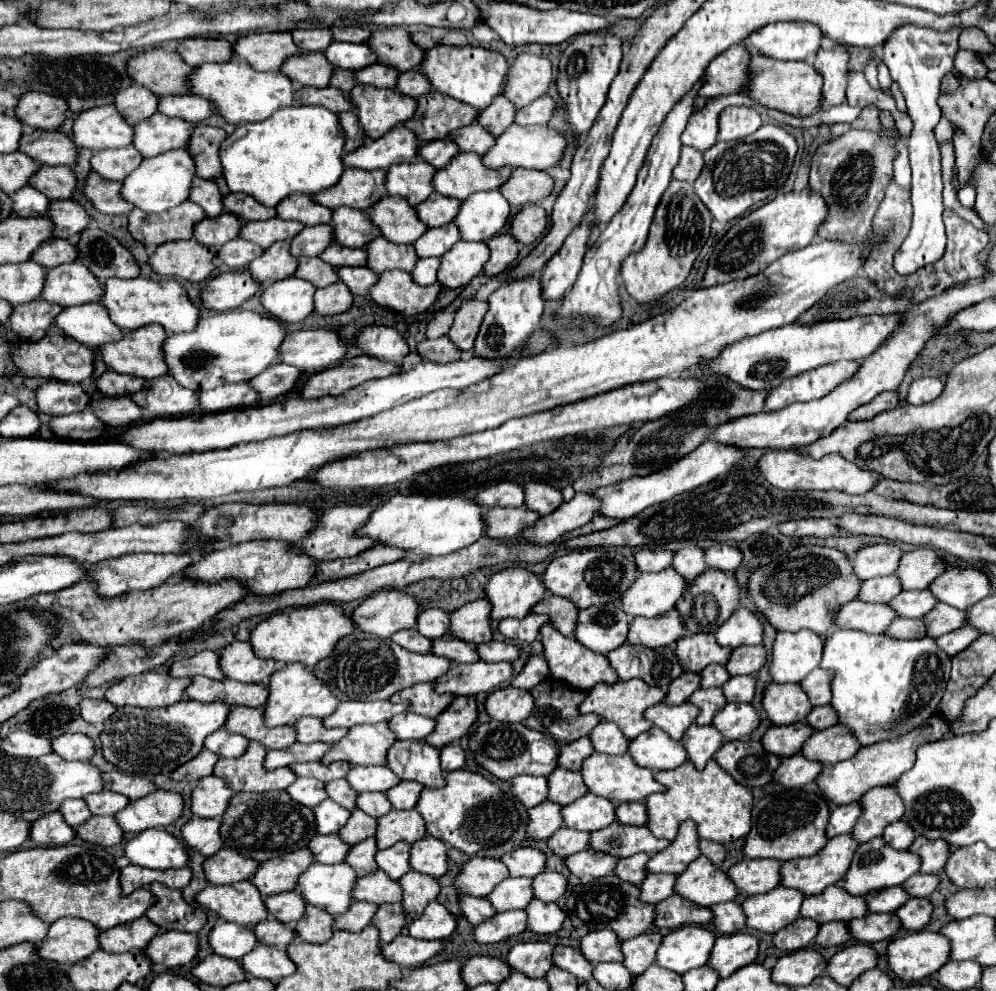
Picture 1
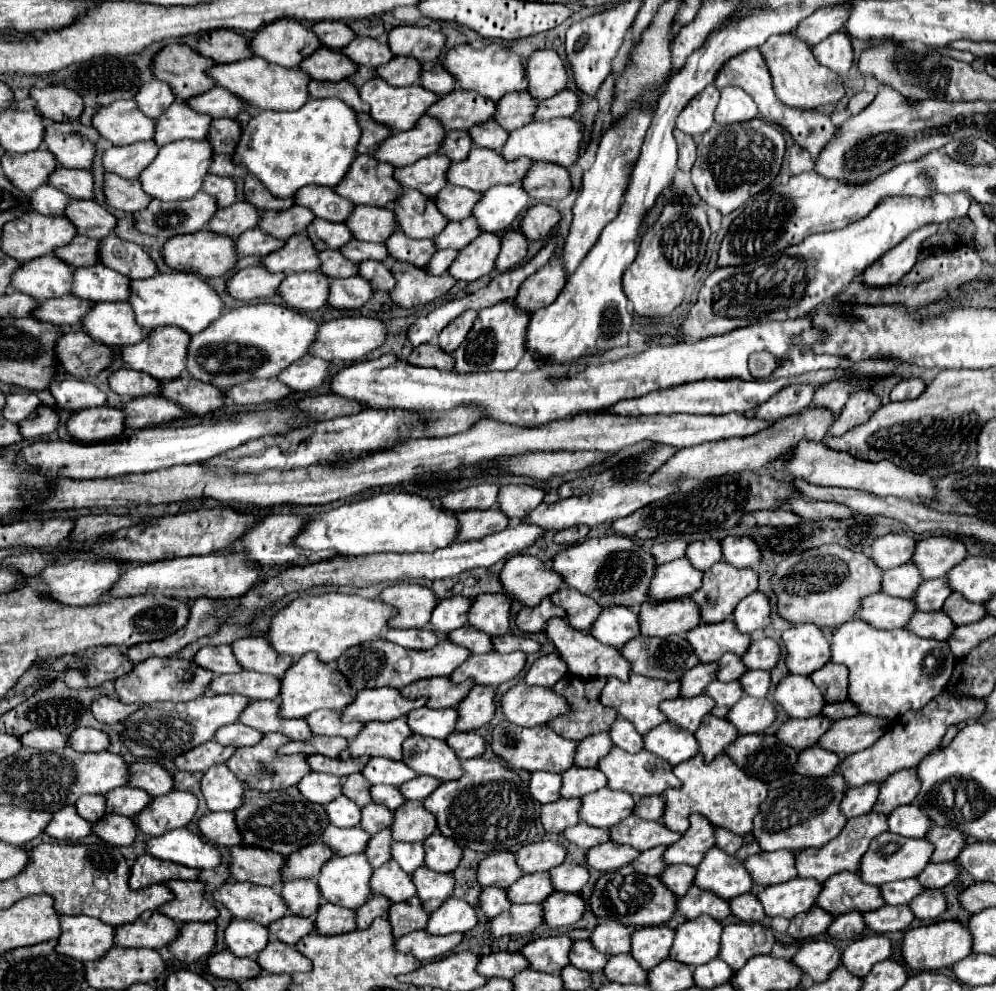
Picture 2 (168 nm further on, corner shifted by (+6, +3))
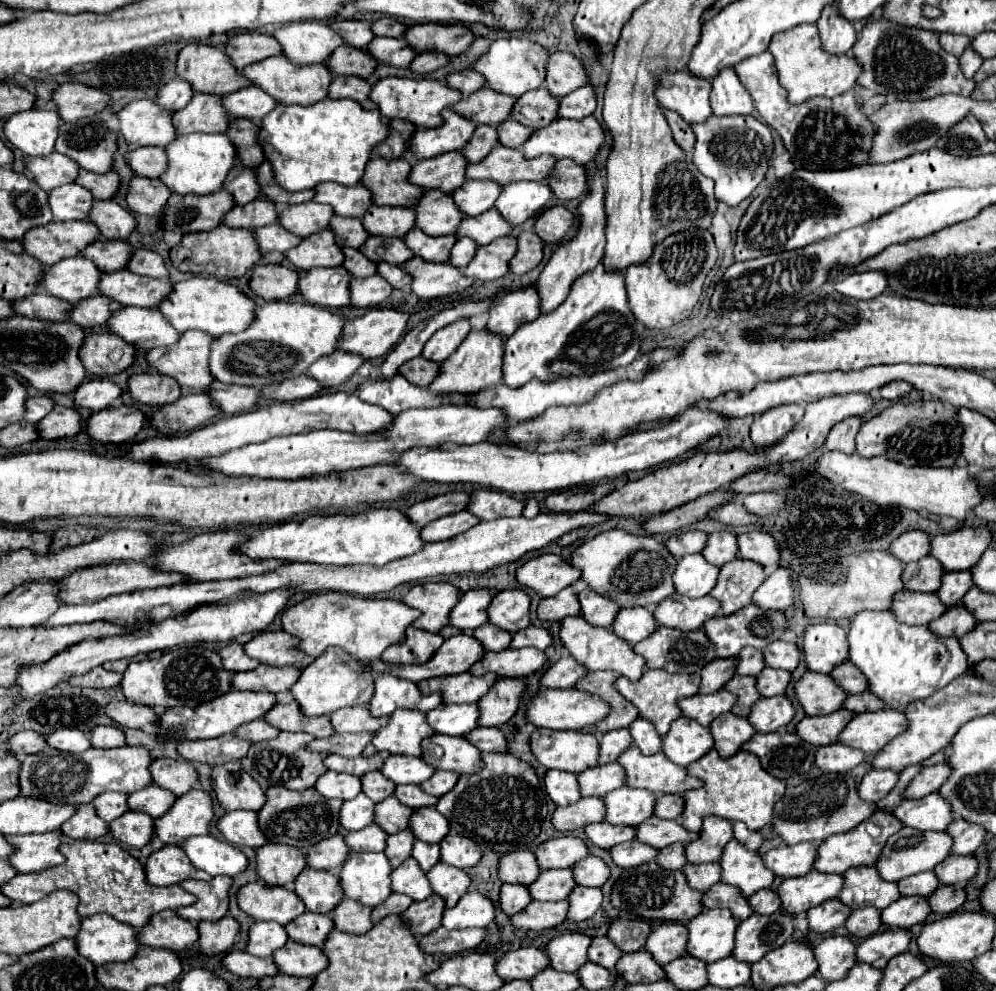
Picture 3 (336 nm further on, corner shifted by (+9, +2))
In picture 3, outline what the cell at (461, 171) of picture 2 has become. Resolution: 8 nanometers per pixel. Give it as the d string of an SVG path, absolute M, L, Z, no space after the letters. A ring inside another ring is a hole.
M497 144L483 162L467 166L467 178L497 180L499 184L511 184L515 180L547 180L555 162L557 160L553 156L539 156L529 160L523 156L523 152ZM501 174L513 174L513 178L501 178Z

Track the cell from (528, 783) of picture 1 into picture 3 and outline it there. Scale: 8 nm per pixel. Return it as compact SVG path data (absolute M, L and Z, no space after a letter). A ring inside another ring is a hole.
M549 770L545 776L545 790L557 806L569 806L581 798L577 776L571 772Z

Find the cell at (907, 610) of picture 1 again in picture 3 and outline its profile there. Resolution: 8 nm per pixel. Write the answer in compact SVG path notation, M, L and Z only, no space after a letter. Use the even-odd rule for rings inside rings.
M963 570L963 572L947 572L943 576L943 584L939 588L939 598L947 604L947 606L955 606L961 602L961 598L969 592L971 588L971 572Z

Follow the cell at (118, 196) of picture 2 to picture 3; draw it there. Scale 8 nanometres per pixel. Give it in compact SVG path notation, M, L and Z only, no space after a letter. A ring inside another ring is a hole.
M137 176L129 184L127 202L133 212L155 216L155 214L163 214L163 208L171 194L173 192L163 182Z

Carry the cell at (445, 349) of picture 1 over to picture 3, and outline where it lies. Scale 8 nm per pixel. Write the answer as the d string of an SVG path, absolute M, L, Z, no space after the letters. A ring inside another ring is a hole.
M417 356L399 368L399 374L415 386L429 386L431 380L437 376L437 372L439 364L429 362L423 356Z

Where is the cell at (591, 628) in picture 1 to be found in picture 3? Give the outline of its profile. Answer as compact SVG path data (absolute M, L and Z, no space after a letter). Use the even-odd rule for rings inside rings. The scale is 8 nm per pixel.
M623 608L619 610L611 628L619 638L627 640L629 644L637 644L639 640L651 636L657 624L647 608Z

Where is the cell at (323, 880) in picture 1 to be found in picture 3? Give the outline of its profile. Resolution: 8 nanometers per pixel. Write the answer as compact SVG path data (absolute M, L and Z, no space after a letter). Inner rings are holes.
M383 852L351 854L339 872L341 888L347 898L359 900L367 906L379 906L391 896L393 866Z

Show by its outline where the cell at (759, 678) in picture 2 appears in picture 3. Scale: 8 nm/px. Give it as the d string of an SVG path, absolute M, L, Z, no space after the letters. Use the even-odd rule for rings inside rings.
M765 668L765 670L757 676L757 688L759 688L761 696L785 694L789 682L791 682L791 672L787 672L787 670Z

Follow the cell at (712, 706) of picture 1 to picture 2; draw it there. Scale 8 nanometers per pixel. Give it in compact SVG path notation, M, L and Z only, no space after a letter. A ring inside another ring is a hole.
M714 681L710 683L710 687L706 687L704 695L710 695L714 699L714 711L710 711L716 717L726 717L728 709L742 697L742 687L738 681L732 683L722 683L722 681Z

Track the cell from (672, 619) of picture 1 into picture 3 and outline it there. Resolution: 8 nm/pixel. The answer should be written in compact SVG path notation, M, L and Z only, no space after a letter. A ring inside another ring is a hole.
M675 594L675 598L663 600L653 612L659 624L677 630L697 630L717 614L719 602L713 596L687 598L679 594Z

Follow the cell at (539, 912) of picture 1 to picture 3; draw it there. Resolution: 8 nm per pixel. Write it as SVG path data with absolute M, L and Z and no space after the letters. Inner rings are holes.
M577 886L569 896L569 920L587 920L591 918L603 904L603 892L601 888L587 888Z

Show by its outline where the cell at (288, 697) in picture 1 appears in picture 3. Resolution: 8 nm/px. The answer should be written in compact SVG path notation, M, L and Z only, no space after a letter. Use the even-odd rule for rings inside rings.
M327 648L325 654L321 654L313 664L303 668L291 692L295 694L295 700L301 704L305 716L321 716L347 706L365 706L371 700L375 686L371 672L365 672L359 660L343 652L341 648Z

